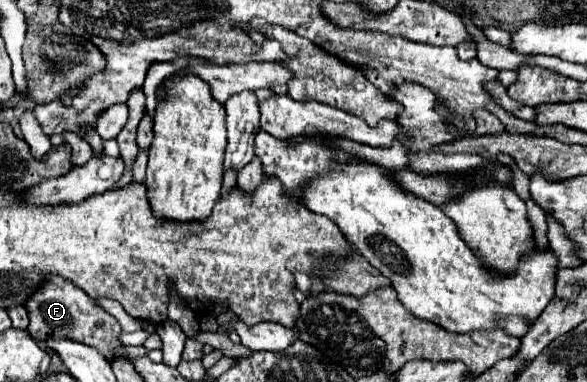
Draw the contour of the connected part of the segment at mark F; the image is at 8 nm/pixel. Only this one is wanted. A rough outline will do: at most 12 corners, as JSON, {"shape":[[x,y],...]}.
{"shape":[[49,277],[25,305],[47,349],[73,339],[115,359],[121,327],[73,283]]}

